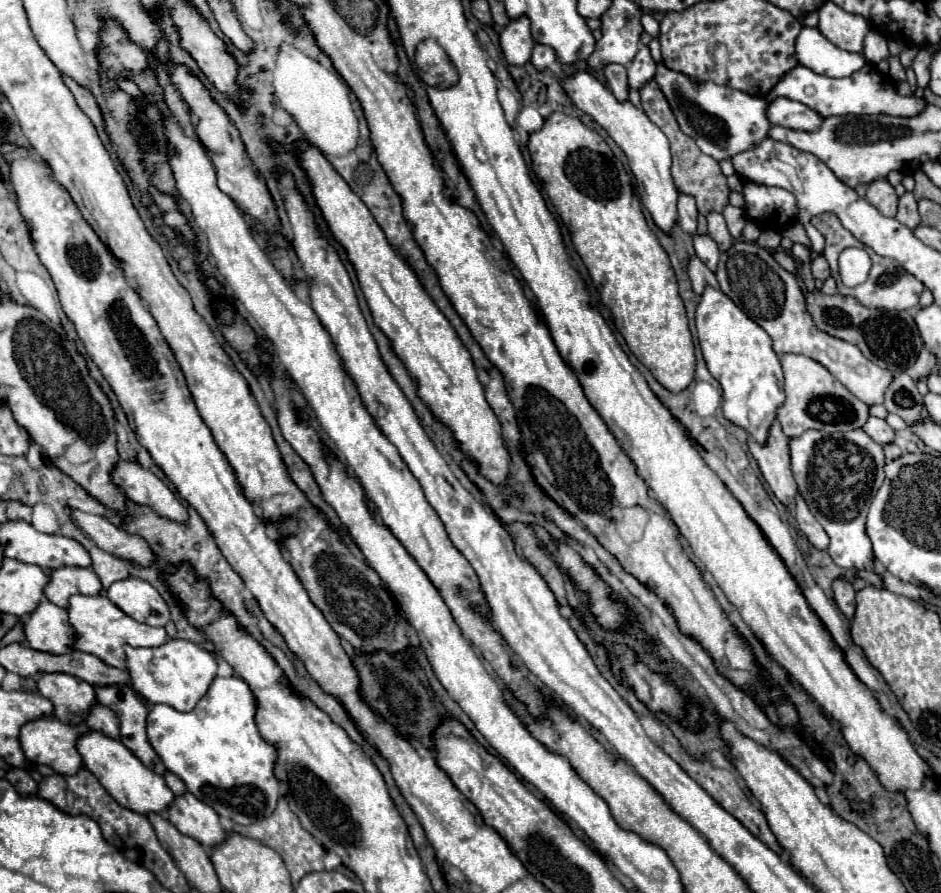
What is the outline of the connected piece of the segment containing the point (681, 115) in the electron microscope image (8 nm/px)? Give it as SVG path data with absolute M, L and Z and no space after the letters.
M657 64L655 82L665 94L681 130L715 160L731 158L757 146L769 132L771 124L765 116L767 102L759 96L751 96L731 86L717 86L715 82L693 82L687 74L669 70L665 64Z

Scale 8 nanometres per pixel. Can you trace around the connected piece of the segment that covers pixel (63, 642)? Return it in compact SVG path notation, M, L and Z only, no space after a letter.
M47 600L39 602L35 612L23 618L23 632L27 644L35 650L53 654L71 652L73 628L67 622L67 612Z

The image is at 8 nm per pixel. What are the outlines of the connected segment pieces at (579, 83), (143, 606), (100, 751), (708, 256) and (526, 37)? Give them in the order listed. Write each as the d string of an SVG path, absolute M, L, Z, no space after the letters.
M577 70L573 76L567 76L561 80L563 92L569 96L573 106L577 106L581 112L589 114L625 152L629 160L629 168L637 180L637 192L643 202L643 206L651 212L655 224L669 232L673 224L677 222L677 188L671 178L671 152L669 152L669 142L667 136L647 118L647 114L633 106L629 100L619 102L613 92L597 80L593 74L585 70Z
M125 578L113 582L105 596L127 616L149 626L165 626L169 620L169 608L159 592L141 578Z
M89 730L81 734L75 742L77 752L83 758L83 764L99 778L105 790L125 808L147 814L147 812L163 812L173 802L173 792L167 788L163 776L149 770L129 748L123 746L121 740L109 738L103 732Z
M695 234L693 246L695 246L697 256L707 264L707 268L715 270L717 260L719 260L719 248L717 248L715 240L711 240L711 236L705 236L705 234Z
M519 16L519 20L511 20L501 30L499 42L501 42L501 50L509 64L521 66L529 62L535 42L531 36L531 22L527 20L527 16Z

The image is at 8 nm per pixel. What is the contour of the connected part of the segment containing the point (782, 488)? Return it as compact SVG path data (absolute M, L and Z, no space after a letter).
M775 420L775 424L771 424L767 444L759 444L755 440L749 440L749 452L757 460L763 478L767 480L769 488L779 498L779 502L785 504L789 510L793 510L797 484L795 484L791 468L789 468L787 442L789 442L787 436L781 432L779 422Z

